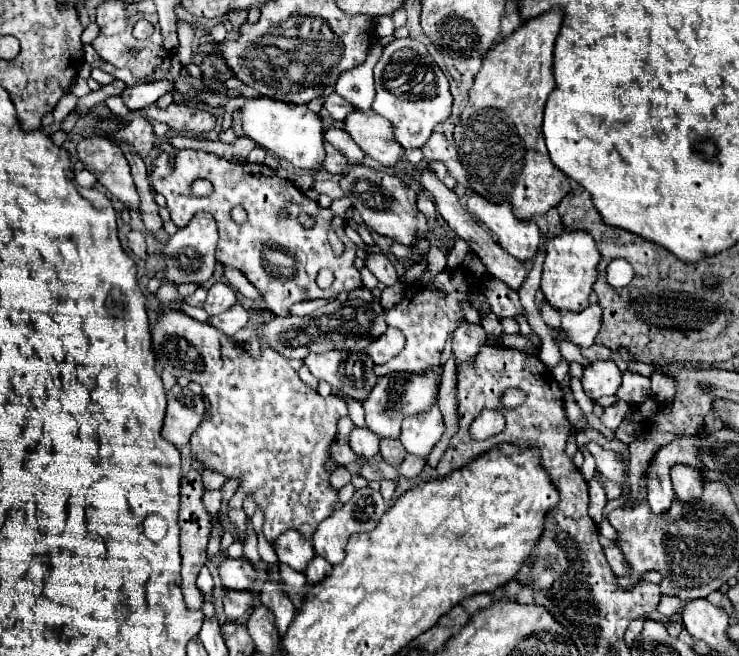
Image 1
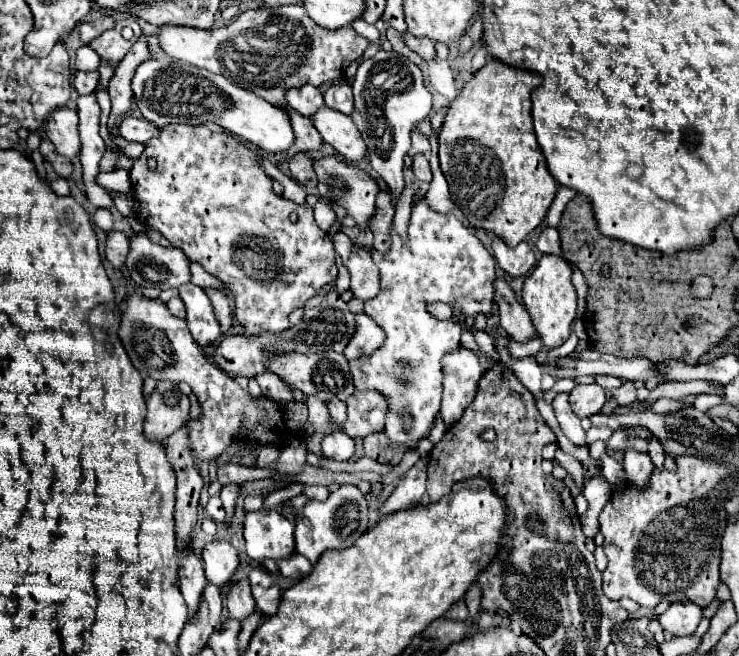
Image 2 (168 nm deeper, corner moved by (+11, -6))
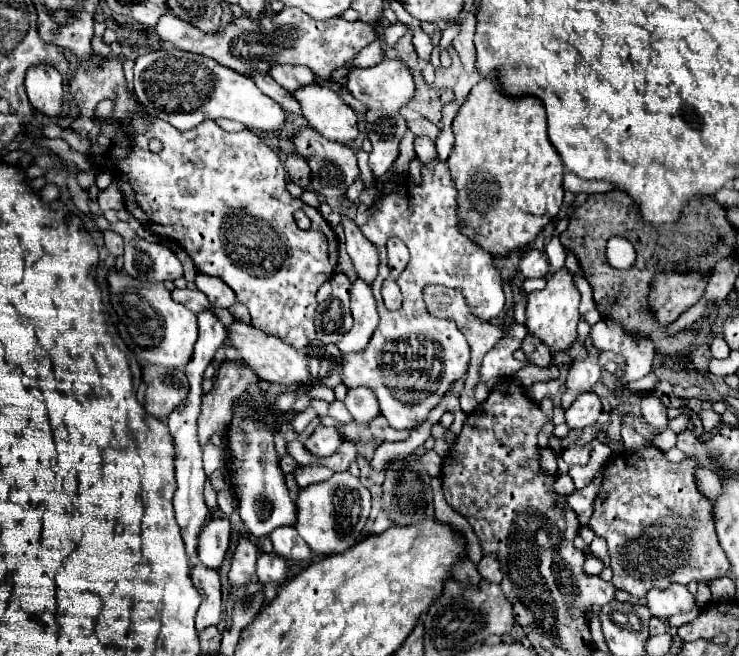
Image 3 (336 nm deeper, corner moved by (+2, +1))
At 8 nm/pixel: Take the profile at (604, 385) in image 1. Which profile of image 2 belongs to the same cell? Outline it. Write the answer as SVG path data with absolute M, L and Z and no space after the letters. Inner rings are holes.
M597 383L577 385L569 393L569 405L577 417L581 417L581 419L591 417L591 415L599 413L601 407L605 405L605 391Z

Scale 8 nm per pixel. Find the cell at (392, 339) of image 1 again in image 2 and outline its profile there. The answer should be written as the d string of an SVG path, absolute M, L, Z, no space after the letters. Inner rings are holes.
M365 311L355 313L355 333L351 337L351 341L347 343L343 355L351 361L357 359L361 355L371 355L377 347L381 347L381 343L385 341L385 333L381 331L381 327L377 327L377 323L373 319L369 319L369 315L365 315Z

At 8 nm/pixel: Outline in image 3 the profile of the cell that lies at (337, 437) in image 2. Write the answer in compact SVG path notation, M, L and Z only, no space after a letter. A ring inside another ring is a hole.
M318 426L314 430L314 434L308 438L306 448L314 454L314 456L332 456L340 446L342 446L342 434L338 432L338 428L324 428Z

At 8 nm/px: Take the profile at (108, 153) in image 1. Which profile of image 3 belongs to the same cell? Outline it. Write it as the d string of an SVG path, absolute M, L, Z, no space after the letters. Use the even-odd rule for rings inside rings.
M34 66L26 72L26 92L32 106L52 120L64 118L62 76L52 66Z

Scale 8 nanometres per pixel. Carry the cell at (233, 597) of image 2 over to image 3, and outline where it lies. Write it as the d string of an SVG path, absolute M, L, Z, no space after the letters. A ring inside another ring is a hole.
M248 536L248 538L240 538L234 558L232 558L232 568L230 568L230 586L238 588L238 586L246 586L250 580L256 578L256 560L258 560L258 546L256 546L256 538Z

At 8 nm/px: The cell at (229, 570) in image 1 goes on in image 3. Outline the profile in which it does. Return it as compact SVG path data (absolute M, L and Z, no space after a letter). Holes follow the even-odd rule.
M212 518L210 522L206 522L200 532L200 542L198 542L200 562L206 564L208 568L218 570L226 558L230 536L232 536L232 528L228 520Z

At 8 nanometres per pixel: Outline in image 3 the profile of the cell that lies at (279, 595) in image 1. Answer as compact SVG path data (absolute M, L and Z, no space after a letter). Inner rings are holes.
M260 554L258 556L258 568L256 568L256 576L262 584L278 584L282 586L288 580L288 562L282 560L282 556L276 554Z

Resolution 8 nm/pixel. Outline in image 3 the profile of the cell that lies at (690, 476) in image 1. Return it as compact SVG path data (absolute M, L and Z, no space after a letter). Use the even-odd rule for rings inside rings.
M648 394L642 398L642 416L650 428L656 430L656 434L662 434L668 428L668 408L662 404L662 400L654 394Z

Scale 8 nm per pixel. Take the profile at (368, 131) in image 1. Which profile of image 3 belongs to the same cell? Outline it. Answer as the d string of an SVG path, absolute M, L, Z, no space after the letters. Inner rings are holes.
M304 86L292 96L300 102L308 124L328 140L352 144L358 138L360 132L356 112L350 106L342 104L330 86Z

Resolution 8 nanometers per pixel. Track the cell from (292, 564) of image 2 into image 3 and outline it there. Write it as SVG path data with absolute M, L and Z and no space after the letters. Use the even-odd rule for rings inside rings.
M278 528L268 536L274 544L274 552L286 560L310 560L312 552L298 536L296 528Z

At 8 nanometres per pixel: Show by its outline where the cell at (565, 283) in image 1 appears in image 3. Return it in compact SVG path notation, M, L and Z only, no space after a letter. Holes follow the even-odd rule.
M560 268L556 274L552 274L546 288L528 294L526 328L530 334L538 336L552 352L566 350L576 340L576 326L580 320L578 306L580 306L580 292L574 284L574 276L570 274L568 268Z

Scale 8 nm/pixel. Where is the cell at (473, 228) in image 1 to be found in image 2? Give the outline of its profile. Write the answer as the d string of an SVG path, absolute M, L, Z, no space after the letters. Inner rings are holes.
M497 279L495 283L495 301L499 305L499 317L501 317L499 325L507 331L507 335L519 343L531 341L535 337L535 331L529 313L525 311L525 307L521 307L513 289L503 279Z

